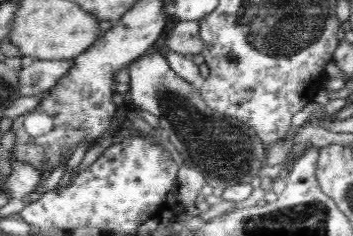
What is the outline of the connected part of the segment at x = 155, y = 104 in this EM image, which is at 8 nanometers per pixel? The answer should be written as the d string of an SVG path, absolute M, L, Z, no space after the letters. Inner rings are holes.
M164 50L144 51L126 65L130 77L131 101L158 117L163 133L176 147L188 167L205 177L212 187L222 187L237 181L251 183L256 169L263 166L268 146L245 127L241 121L210 111L203 103L199 86L176 73L166 60Z

